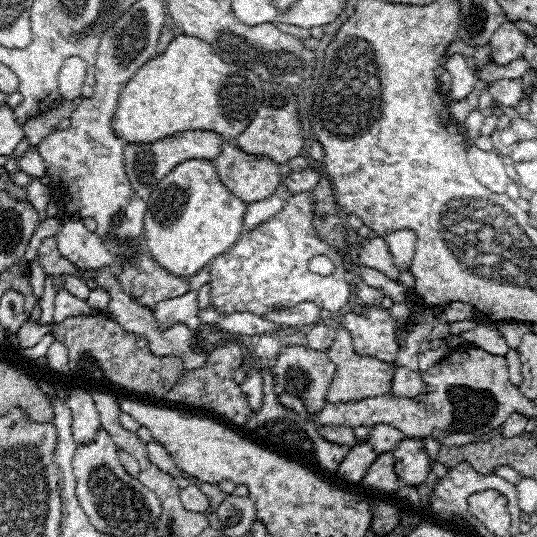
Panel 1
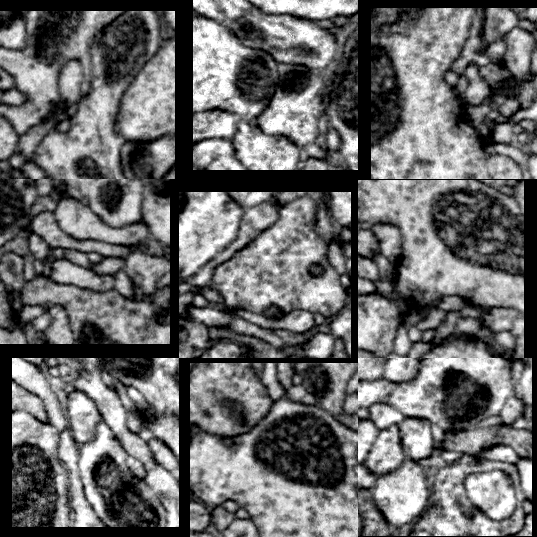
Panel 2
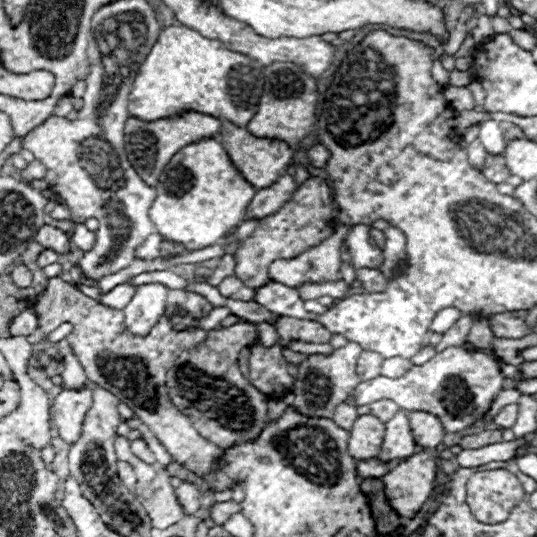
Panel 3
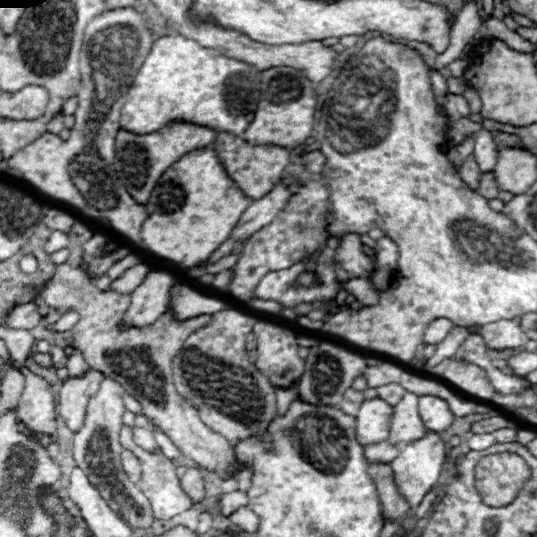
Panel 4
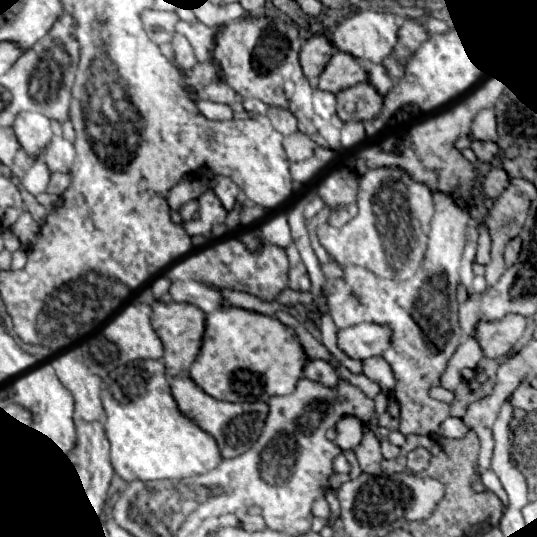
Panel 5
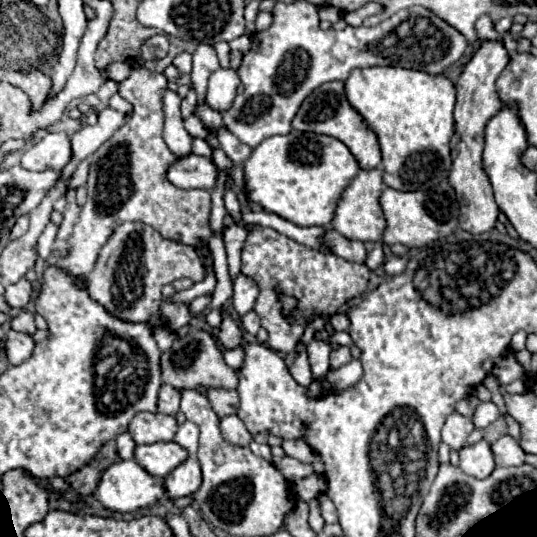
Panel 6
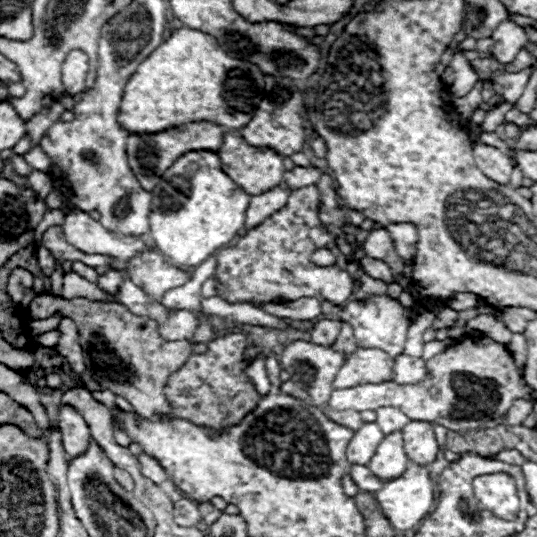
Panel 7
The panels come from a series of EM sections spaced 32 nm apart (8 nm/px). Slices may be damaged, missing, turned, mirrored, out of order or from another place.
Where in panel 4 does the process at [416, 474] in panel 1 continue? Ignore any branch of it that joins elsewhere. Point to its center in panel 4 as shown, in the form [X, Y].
[436, 414]

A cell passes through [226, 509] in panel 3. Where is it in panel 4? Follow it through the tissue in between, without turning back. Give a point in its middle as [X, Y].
[231, 501]

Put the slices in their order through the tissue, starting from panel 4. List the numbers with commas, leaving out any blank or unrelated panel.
4, 3, 5, 6, 2, 7, 1

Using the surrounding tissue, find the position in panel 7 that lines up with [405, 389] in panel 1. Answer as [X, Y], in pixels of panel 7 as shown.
[410, 377]

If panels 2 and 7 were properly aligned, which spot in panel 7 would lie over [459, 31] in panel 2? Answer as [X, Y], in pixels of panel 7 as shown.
[447, 24]

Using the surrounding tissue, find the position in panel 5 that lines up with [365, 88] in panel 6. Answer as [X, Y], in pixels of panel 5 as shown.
[201, 453]

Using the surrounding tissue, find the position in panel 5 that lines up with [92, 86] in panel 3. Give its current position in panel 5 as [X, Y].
[218, 509]

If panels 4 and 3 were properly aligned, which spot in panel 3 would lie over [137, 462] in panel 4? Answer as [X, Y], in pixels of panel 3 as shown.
[133, 471]

